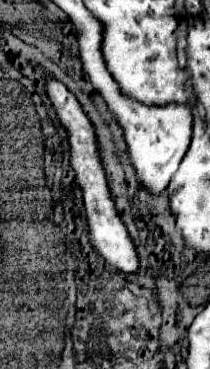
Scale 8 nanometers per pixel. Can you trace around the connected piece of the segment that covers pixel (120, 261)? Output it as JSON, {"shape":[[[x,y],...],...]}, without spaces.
{"shape":[[[56,78],[46,80],[46,96],[52,102],[52,108],[56,112],[56,118],[60,126],[68,134],[68,148],[70,148],[70,166],[74,170],[74,184],[82,190],[84,198],[84,210],[86,210],[86,220],[88,220],[88,238],[90,246],[96,254],[102,256],[102,260],[116,268],[118,272],[136,272],[138,270],[138,256],[136,248],[126,232],[126,226],[120,220],[120,214],[114,208],[114,200],[110,198],[108,192],[108,182],[106,182],[106,172],[100,166],[98,160],[98,148],[96,148],[96,136],[94,128],[88,120],[88,116],[82,112],[80,102],[76,96]]]}

